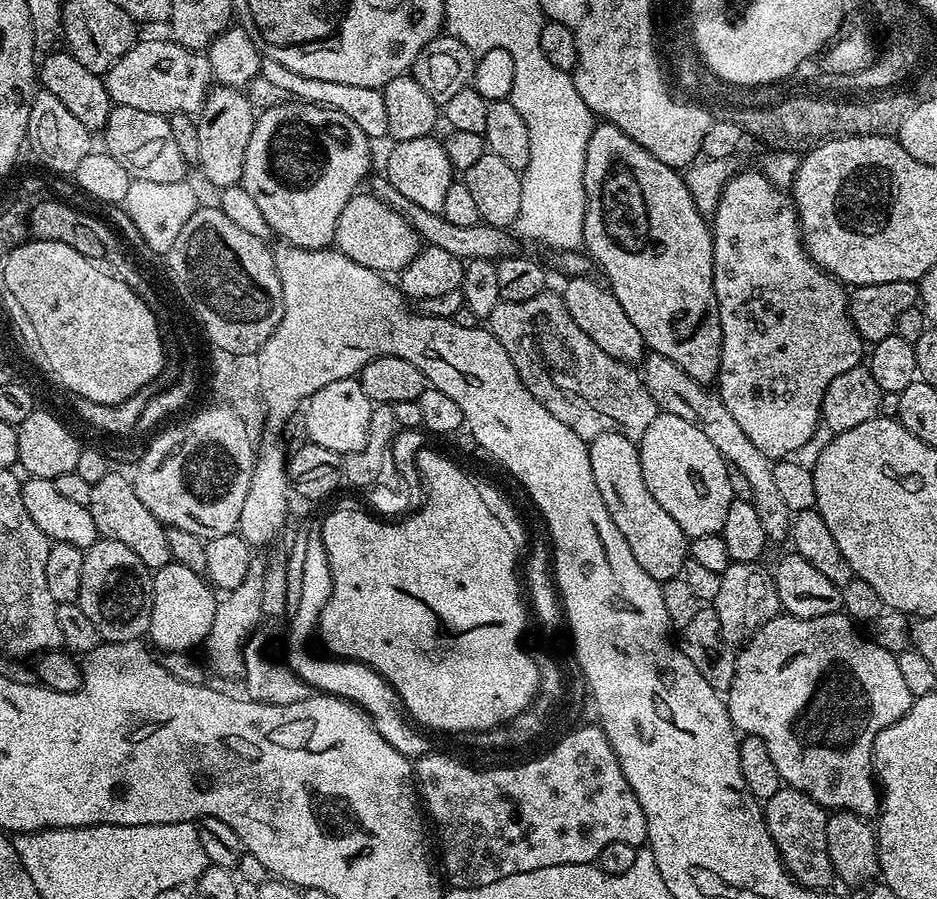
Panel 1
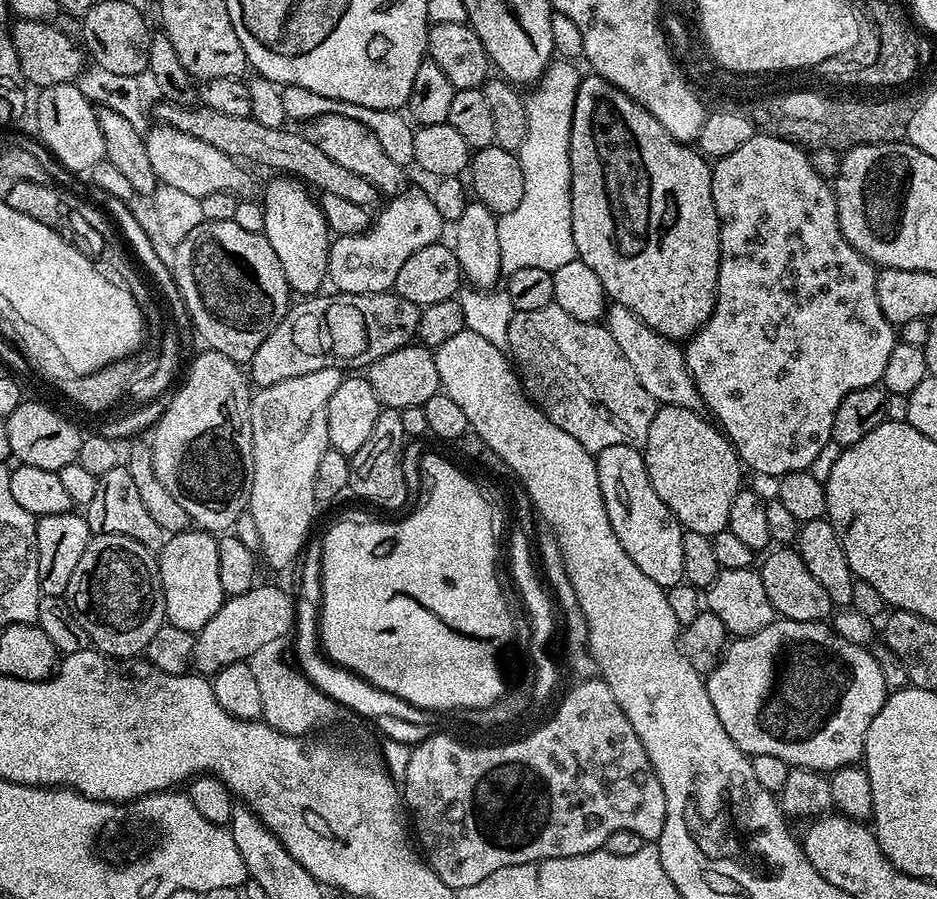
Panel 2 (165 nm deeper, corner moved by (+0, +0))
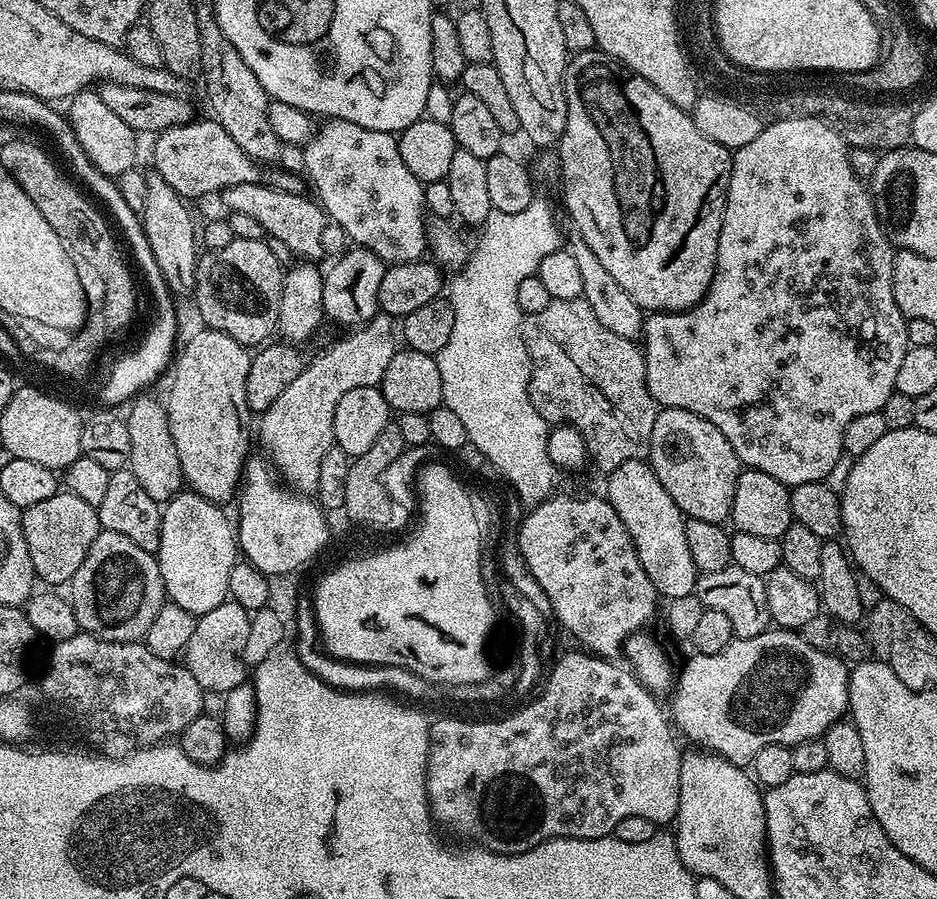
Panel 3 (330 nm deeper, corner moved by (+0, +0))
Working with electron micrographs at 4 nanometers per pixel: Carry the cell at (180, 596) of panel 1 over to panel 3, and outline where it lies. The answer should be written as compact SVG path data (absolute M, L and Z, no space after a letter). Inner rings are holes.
M181 490L163 505L160 514L160 549L154 555L160 563L164 595L171 603L192 612L197 618L229 599L230 570L238 562L238 532L224 511L221 505L202 498L194 491Z

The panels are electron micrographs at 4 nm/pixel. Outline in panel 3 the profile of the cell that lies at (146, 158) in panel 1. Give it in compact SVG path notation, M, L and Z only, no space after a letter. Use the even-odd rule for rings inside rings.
M257 182L230 186L224 189L222 199L229 213L247 214L248 217L256 219L261 230L267 235L269 232L277 245L285 244L296 258L316 262L324 252L324 231L330 228L330 221L319 203L311 195L304 195L300 192L286 192L279 186L267 188L263 182Z

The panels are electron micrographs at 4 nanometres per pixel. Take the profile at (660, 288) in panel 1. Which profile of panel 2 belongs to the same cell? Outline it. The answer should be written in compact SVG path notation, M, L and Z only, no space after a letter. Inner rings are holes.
M595 74L585 75L581 79L578 94L574 98L574 118L570 126L570 210L577 257L586 262L594 274L598 274L609 301L626 306L626 310L638 314L638 318L642 318L650 330L677 342L687 341L712 317L720 265L720 219L712 193L712 164L692 144L683 144L670 138L670 134L666 134L666 126L662 126L662 122L658 122L650 110L606 82L606 78Z

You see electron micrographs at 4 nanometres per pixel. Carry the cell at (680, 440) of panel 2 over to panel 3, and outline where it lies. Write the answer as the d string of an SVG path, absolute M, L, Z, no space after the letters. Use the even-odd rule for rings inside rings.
M660 408L654 418L654 434L650 438L650 451L646 460L652 465L658 482L666 486L666 494L674 498L674 502L687 519L724 524L731 517L734 490L742 471L742 465L734 454L730 442L726 442L726 434L722 434L722 430L714 426L714 422L706 422L706 418L690 410Z

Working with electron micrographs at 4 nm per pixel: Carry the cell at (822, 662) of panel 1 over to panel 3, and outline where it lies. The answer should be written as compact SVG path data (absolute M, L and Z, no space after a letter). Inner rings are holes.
M773 627L771 630L758 634L754 638L746 638L745 640L734 638L726 647L718 650L718 654L692 654L689 657L689 660L684 664L684 669L681 672L679 669L678 675L674 680L674 691L671 693L671 696L673 695L672 708L670 704L671 719L681 733L684 731L696 743L693 745L724 756L732 764L751 765L754 754L758 754L758 750L762 750L762 746L774 746L775 744L791 746L807 740L819 740L823 737L824 731L830 726L834 726L839 720L845 719L848 712L849 665L841 660L835 651L823 652L818 650L818 646L810 646L810 642L805 640L799 631Z

